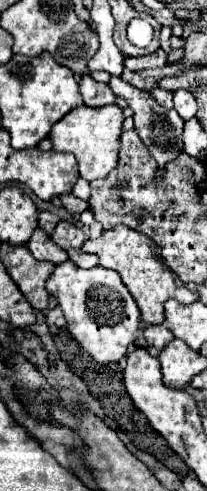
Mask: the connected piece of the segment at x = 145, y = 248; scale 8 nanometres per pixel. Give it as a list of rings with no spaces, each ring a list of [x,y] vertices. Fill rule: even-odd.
[[[116,225],[110,231],[104,231],[98,239],[88,239],[82,247],[86,253],[94,253],[100,257],[100,265],[114,269],[128,291],[132,293],[134,301],[138,303],[142,311],[144,323],[162,323],[164,321],[164,301],[170,297],[176,297],[178,291],[184,291],[184,283],[174,275],[164,261],[158,255],[158,247],[148,239],[146,235],[140,235],[134,229],[128,229],[124,225]]]

